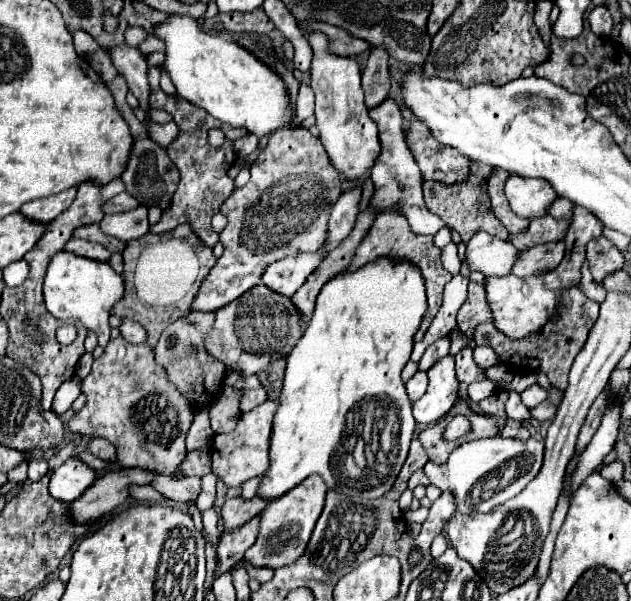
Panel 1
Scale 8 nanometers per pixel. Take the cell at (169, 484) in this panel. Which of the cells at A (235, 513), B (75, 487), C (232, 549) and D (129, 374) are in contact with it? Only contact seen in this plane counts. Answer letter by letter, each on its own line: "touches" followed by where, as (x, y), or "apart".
A: apart
B: apart
C: apart
D: touches (169, 476)

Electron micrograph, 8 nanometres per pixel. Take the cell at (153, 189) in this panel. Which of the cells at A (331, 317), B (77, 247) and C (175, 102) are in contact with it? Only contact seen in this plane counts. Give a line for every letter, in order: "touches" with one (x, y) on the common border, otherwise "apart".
A: apart
B: apart
C: touches (179, 176)

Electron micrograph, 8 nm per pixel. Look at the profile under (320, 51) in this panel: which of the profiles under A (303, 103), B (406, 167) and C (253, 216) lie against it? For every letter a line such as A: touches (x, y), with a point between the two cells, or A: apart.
A: touches (314, 99)
B: touches (377, 138)
C: touches (329, 159)

